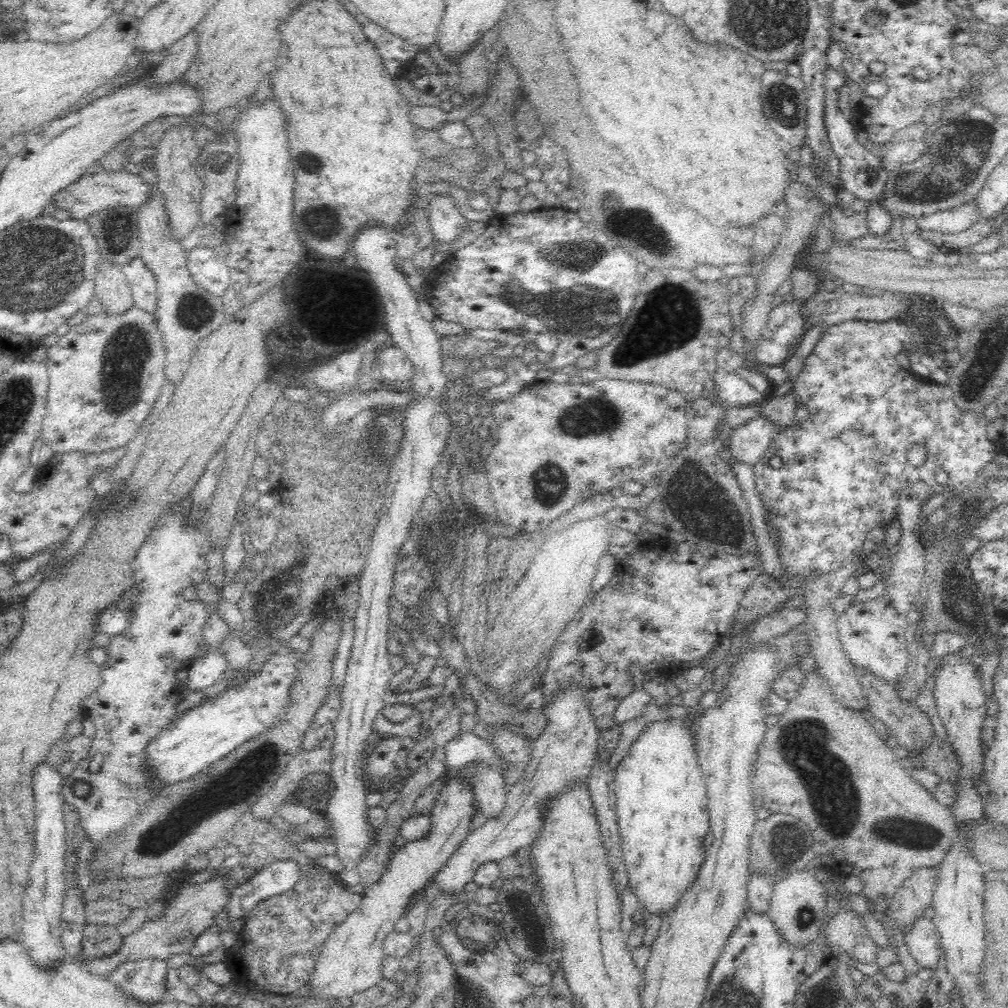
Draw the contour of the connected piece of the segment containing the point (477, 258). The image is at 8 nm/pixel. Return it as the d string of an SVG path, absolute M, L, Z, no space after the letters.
M554 207L541 209L532 212L516 212L515 214L502 215L496 214L488 222L487 229L478 238L454 252L446 259L441 266L433 269L429 274L428 290L430 296L426 300L434 309L435 318L446 320L446 322L458 322L464 330L474 328L486 328L492 330L498 328L507 330L510 333L517 332L519 329L526 329L534 332L551 331L555 332L563 343L557 346L556 352L552 354L552 362L557 367L568 366L570 363L578 362L578 358L583 355L591 355L592 352L598 352L599 347L606 346L607 342L617 333L619 326L626 320L631 306L634 304L634 298L640 286L640 277L637 272L638 266L636 259L630 254L628 249L620 246L618 242L612 242L602 230L596 228L594 224L584 224L577 216L576 210L562 210Z

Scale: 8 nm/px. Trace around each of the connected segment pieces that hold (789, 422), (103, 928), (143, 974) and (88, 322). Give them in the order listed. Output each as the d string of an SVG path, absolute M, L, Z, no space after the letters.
M793 390L777 397L769 395L761 404L760 416L766 416L779 424L781 431L799 422L796 418L798 401L800 401L799 396Z
M87 923L82 938L82 958L110 956L122 948L122 938L116 925Z
M137 958L121 962L108 977L114 985L140 1001L154 1002L167 998L164 979L166 961L158 958Z
M132 303L119 313L108 312L106 316L98 314L98 318L88 316L84 322L70 326L70 330L64 336L60 336L54 346L45 346L45 349L49 390L46 400L47 414L40 437L55 453L101 453L126 447L134 438L136 430L153 416L152 406L164 386L166 350L156 317Z

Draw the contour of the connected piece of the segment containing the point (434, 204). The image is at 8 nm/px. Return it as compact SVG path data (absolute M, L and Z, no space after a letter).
M433 195L429 199L427 218L434 231L434 237L442 242L452 242L468 227L468 220L458 210L457 204L449 195Z

